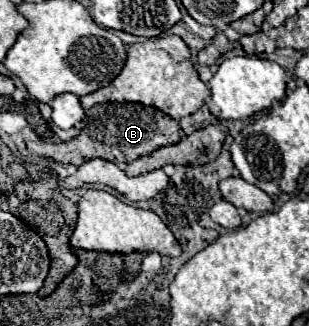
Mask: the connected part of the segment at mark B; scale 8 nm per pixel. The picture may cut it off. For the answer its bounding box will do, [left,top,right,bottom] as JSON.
[27,102,181,166]

